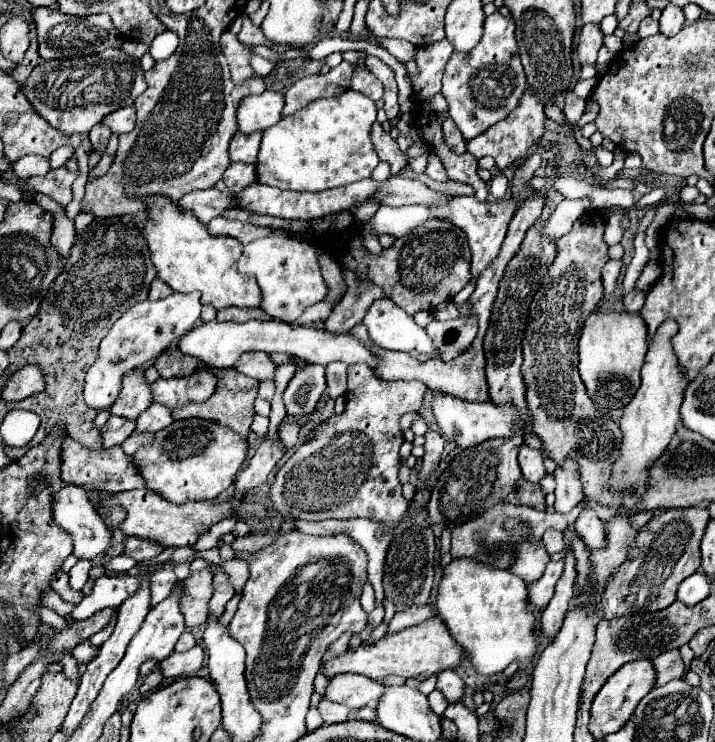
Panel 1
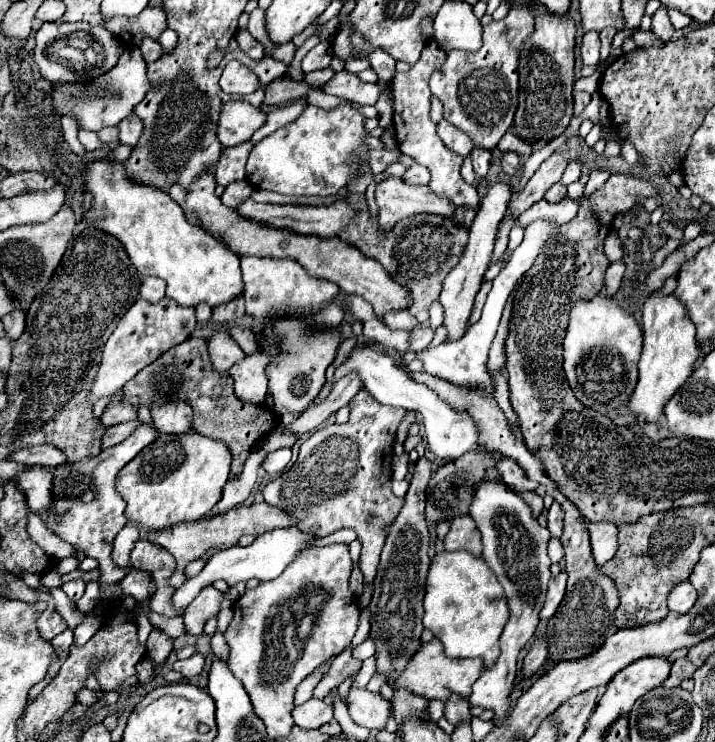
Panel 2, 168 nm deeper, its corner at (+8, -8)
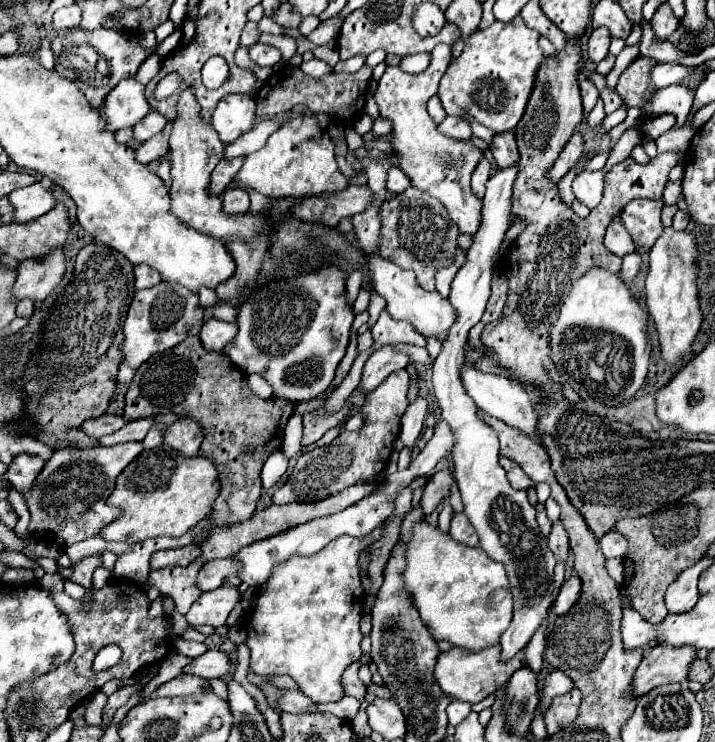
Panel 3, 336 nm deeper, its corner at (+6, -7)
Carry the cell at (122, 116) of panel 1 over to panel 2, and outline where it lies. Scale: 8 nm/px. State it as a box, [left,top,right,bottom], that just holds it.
[117,113,141,147]

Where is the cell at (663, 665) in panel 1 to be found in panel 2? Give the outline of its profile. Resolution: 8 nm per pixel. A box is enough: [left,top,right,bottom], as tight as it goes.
[663,657,695,687]

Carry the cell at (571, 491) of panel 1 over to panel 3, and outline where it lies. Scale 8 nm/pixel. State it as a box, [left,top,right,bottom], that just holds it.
[549,520,569,562]

